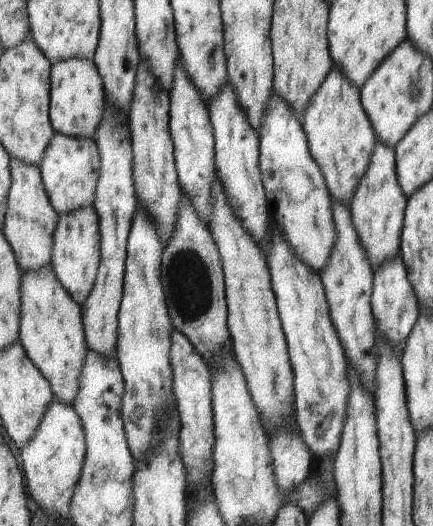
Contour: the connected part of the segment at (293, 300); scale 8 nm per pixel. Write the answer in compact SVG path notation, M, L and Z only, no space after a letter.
M273 223L271 226L273 227L273 247L271 252L266 254L267 264L273 277L273 290L277 295L281 322L289 343L289 352L295 373L296 421L301 436L313 451L314 456L325 460L331 456L337 456L338 450L341 448L342 432L349 415L350 396L353 391L349 380L349 361L331 317L331 309L321 275L306 265L293 252L293 248L288 245L283 235L277 230L277 226L274 226Z

